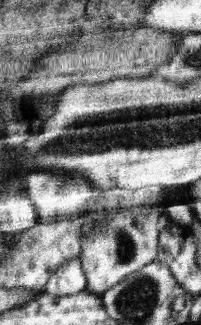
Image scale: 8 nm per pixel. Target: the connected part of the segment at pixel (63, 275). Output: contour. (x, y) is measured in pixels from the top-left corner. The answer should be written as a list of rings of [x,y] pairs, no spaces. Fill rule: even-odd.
[[[72,259],[65,266],[62,266],[51,274],[45,291],[47,293],[63,297],[67,295],[77,295],[87,291],[88,279],[82,266],[82,260]]]

